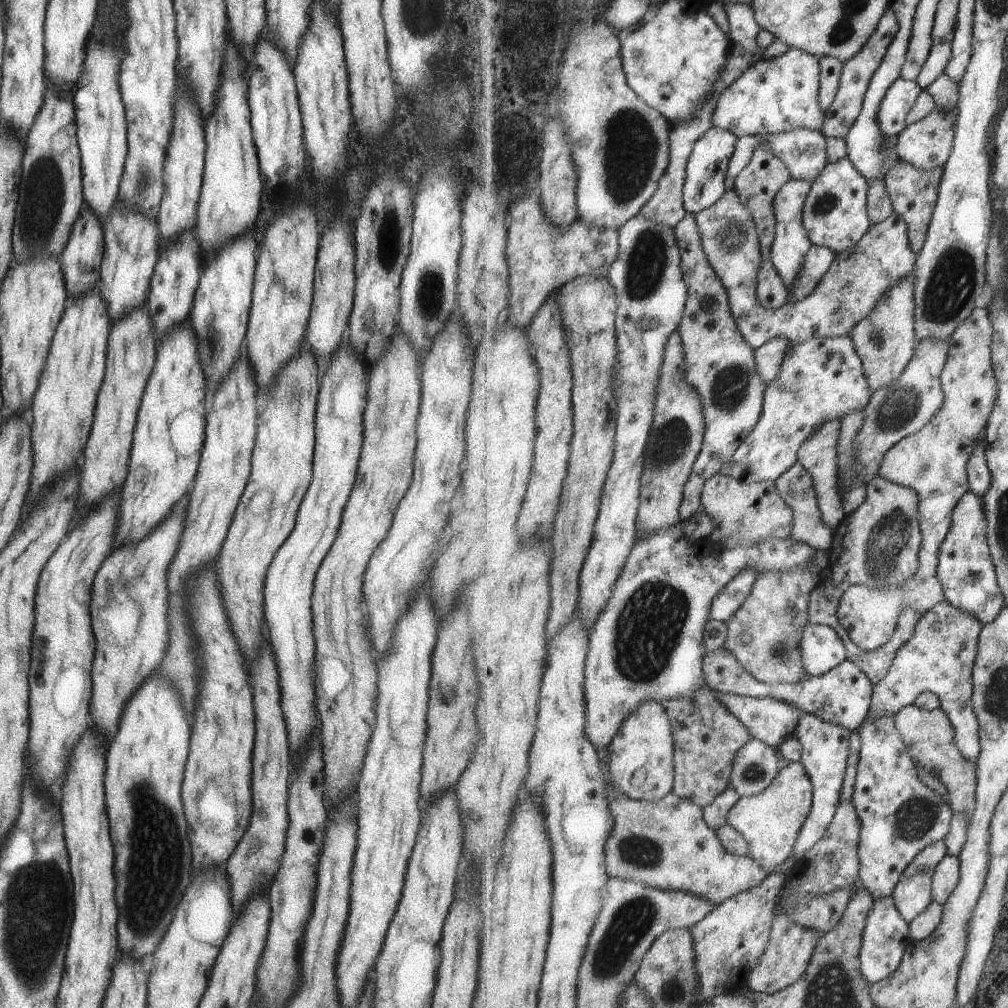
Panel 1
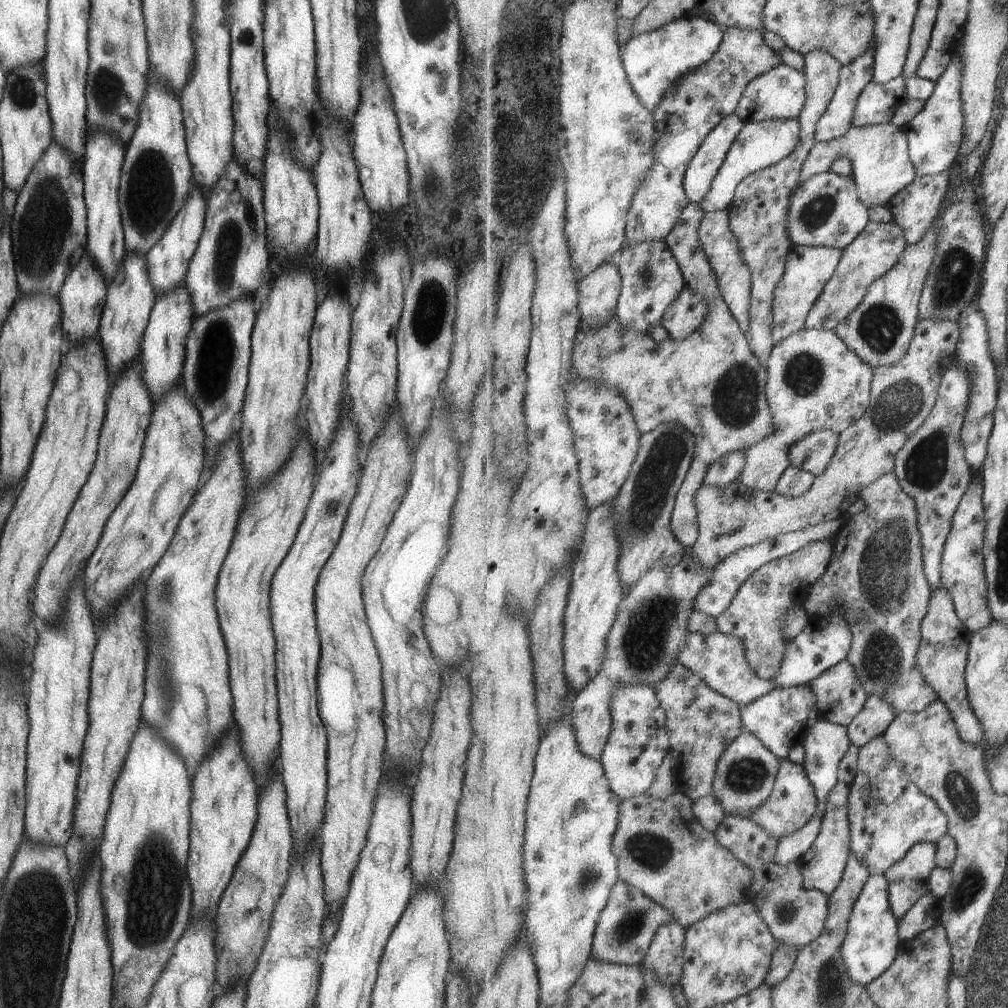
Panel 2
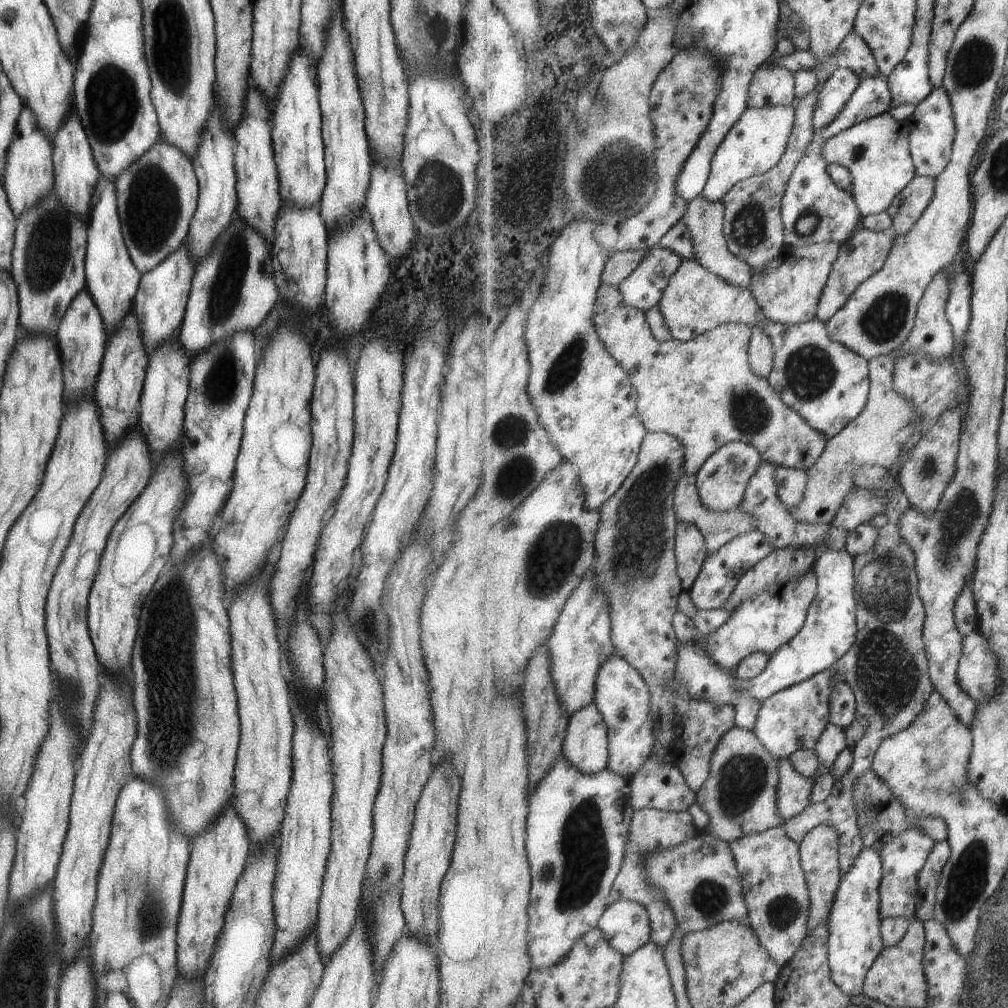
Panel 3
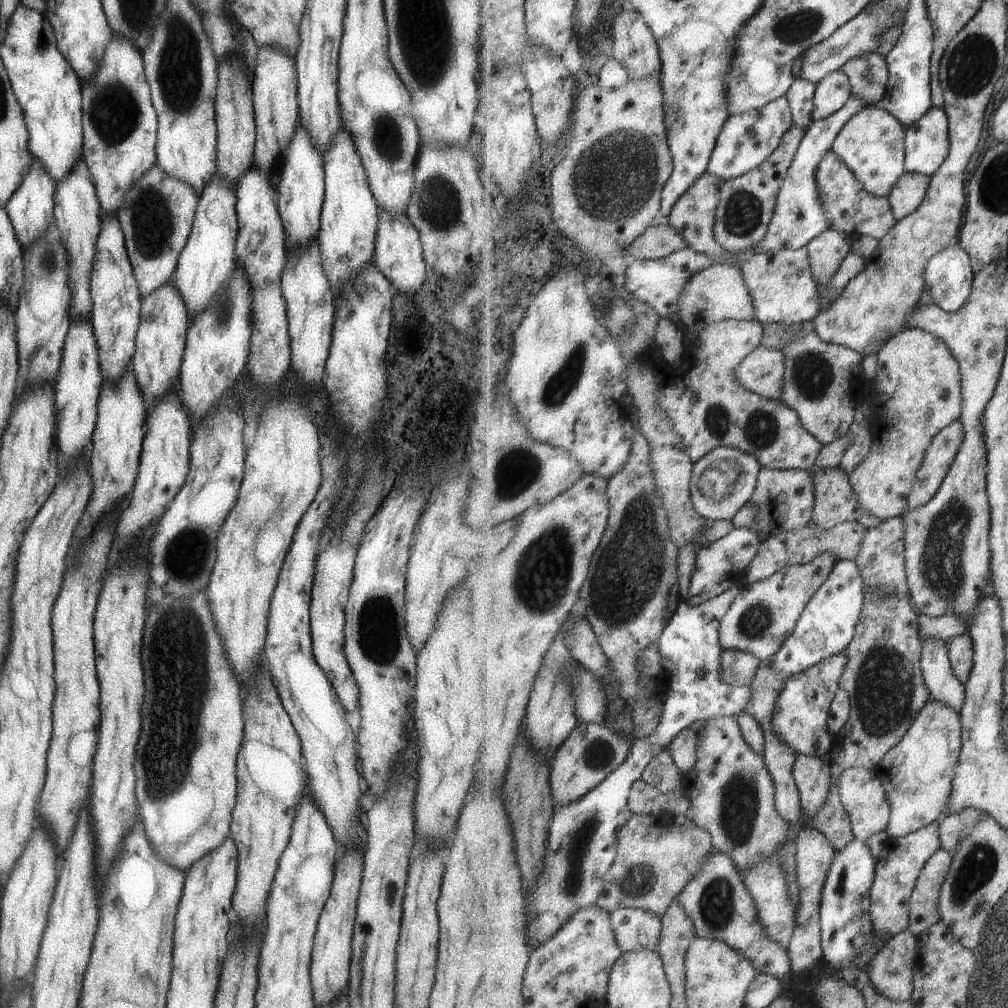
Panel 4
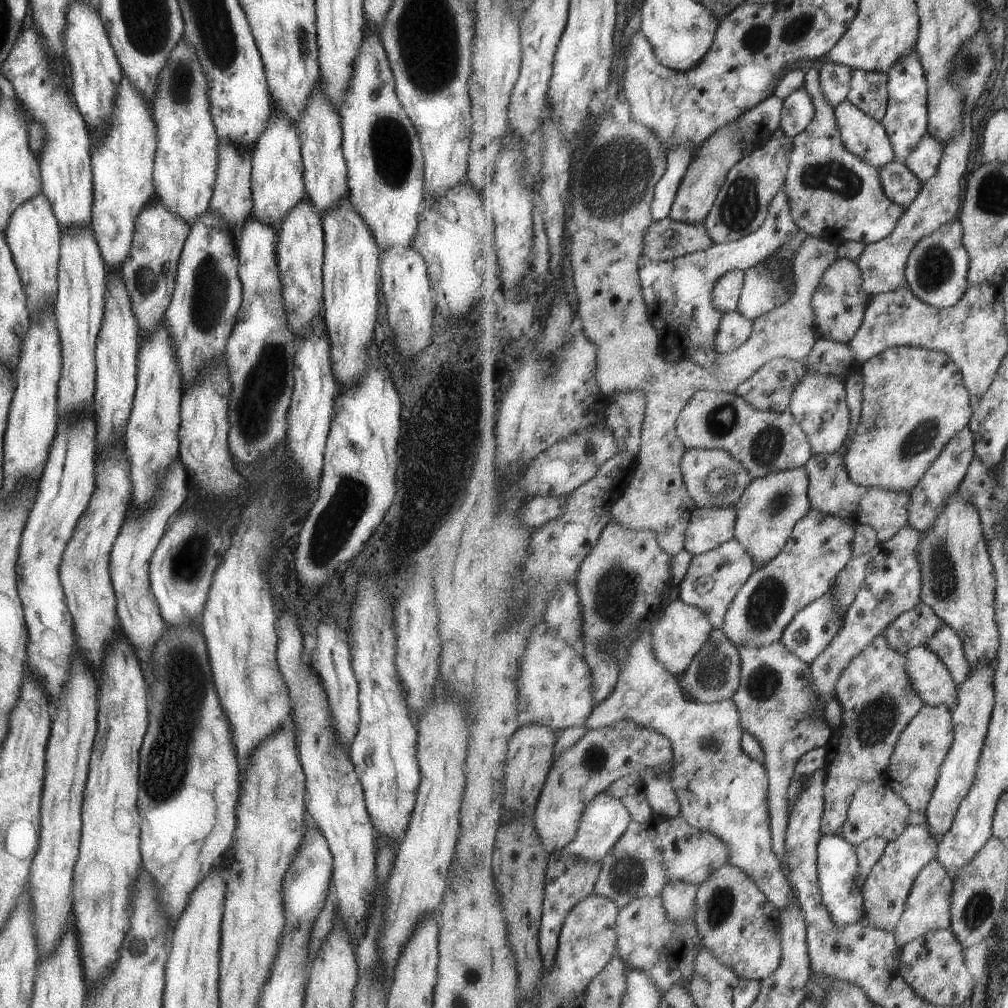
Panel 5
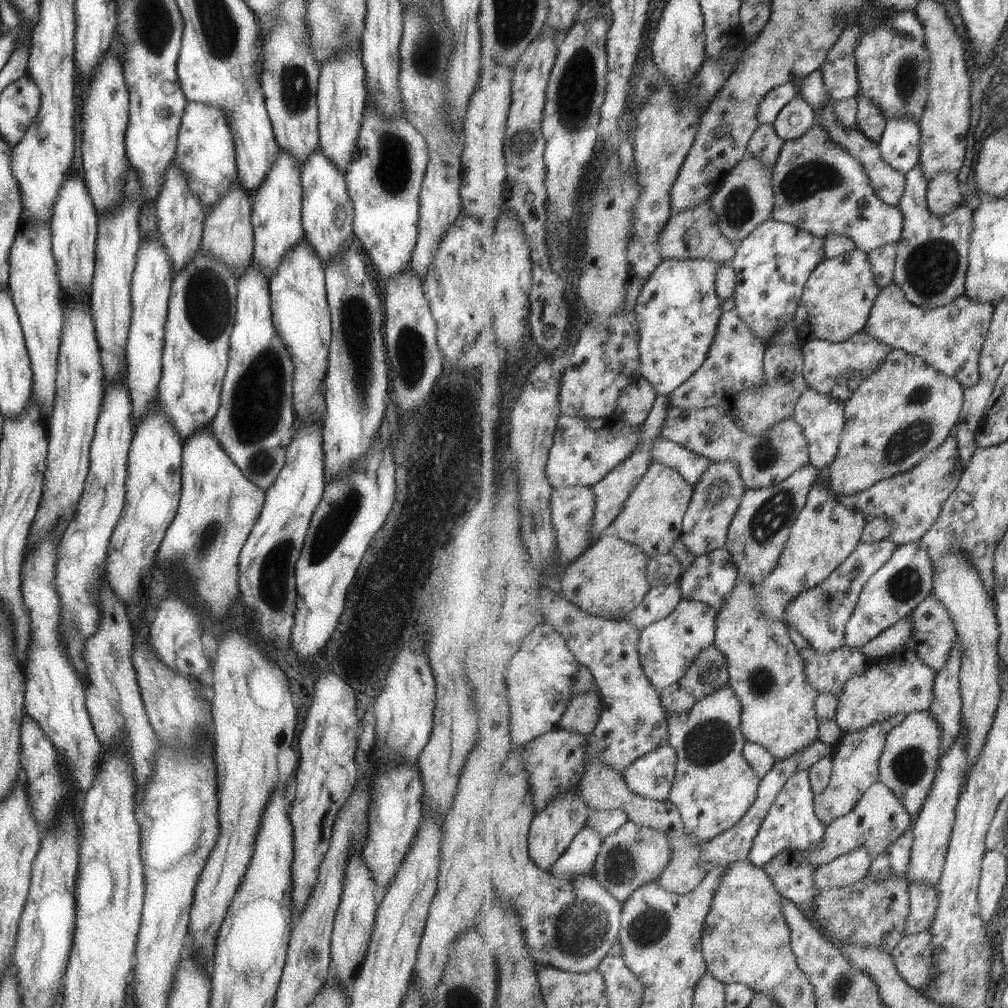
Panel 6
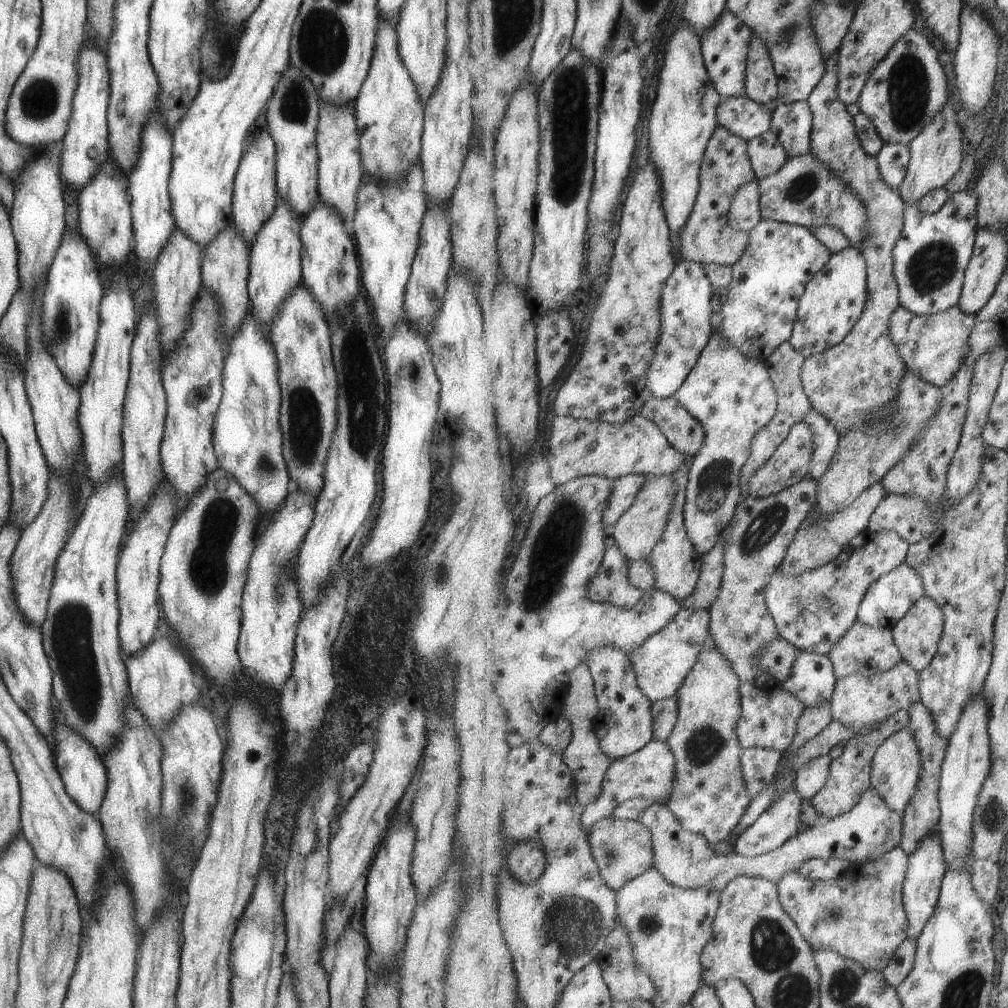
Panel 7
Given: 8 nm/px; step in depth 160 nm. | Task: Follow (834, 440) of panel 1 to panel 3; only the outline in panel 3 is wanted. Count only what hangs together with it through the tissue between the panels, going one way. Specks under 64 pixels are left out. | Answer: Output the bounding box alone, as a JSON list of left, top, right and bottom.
[593,284,829,592]

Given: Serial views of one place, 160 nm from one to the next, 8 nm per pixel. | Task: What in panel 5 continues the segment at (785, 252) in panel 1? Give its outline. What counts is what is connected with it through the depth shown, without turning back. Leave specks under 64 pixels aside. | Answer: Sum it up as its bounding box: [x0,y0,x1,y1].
[834,100,897,170]

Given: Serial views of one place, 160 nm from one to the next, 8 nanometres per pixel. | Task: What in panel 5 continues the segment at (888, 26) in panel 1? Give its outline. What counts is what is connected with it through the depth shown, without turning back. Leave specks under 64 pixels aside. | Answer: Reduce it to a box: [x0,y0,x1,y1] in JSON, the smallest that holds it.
[820,62,854,108]

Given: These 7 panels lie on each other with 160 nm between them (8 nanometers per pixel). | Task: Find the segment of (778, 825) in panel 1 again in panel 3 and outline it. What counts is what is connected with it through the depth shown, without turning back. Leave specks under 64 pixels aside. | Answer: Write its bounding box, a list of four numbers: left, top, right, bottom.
[777,758,814,823]

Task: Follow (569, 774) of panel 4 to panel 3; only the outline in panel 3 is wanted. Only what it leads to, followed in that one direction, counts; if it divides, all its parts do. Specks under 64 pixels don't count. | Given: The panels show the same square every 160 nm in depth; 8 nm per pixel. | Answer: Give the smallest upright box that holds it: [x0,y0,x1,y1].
[564,702,609,772]

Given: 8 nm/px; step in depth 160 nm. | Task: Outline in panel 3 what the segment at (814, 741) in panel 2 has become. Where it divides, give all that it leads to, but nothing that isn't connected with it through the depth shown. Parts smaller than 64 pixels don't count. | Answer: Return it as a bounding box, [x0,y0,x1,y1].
[814,723,848,777]

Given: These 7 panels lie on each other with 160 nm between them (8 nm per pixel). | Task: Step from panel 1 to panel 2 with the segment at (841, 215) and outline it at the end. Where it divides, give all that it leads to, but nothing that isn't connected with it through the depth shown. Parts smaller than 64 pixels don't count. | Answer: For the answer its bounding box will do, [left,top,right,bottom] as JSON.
[788,171,869,249]

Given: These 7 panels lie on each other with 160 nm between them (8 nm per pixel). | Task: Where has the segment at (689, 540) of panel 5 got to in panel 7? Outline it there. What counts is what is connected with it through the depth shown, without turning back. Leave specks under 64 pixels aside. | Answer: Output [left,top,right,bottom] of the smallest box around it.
[674,330,778,556]

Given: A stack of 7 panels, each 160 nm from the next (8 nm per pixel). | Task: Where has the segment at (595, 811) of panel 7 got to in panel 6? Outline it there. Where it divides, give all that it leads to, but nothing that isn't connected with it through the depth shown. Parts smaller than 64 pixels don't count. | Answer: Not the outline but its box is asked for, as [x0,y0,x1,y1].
[548,744,678,877]

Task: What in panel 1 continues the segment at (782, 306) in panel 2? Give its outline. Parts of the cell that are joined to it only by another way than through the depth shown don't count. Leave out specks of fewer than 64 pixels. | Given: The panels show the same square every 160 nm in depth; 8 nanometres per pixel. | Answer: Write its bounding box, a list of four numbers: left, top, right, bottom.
[755,245,836,388]

